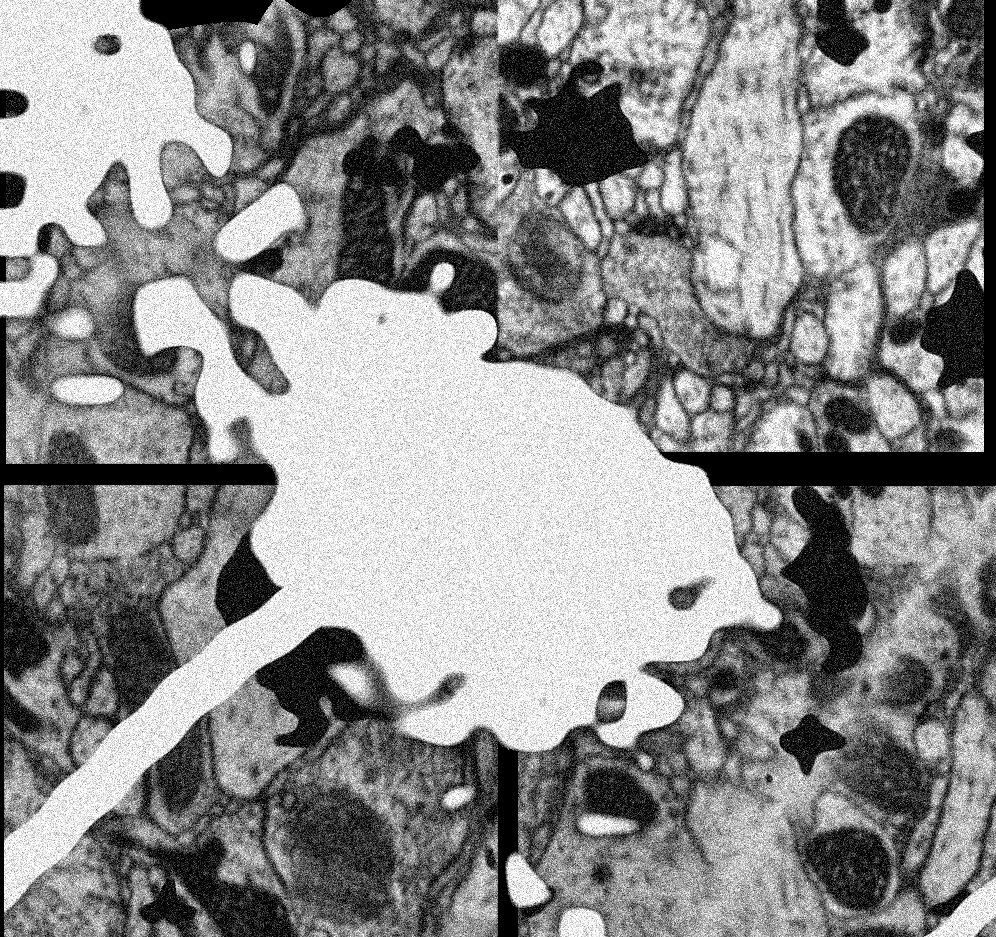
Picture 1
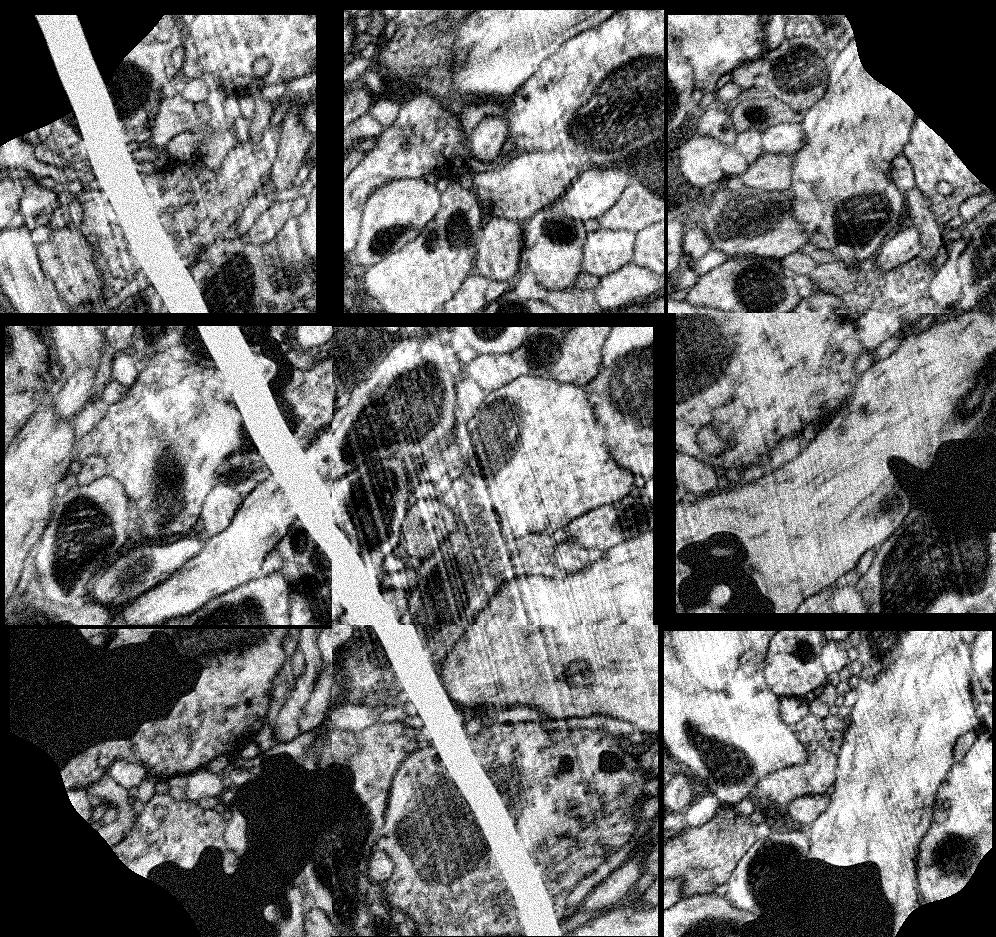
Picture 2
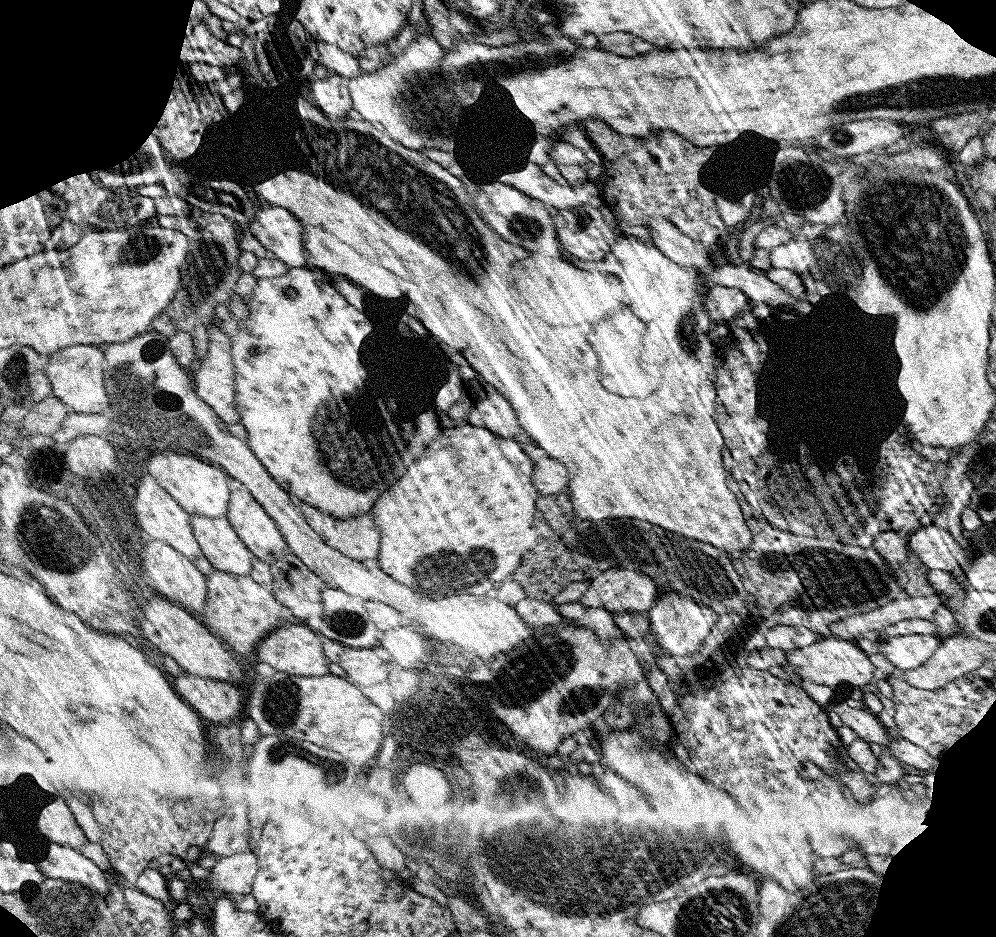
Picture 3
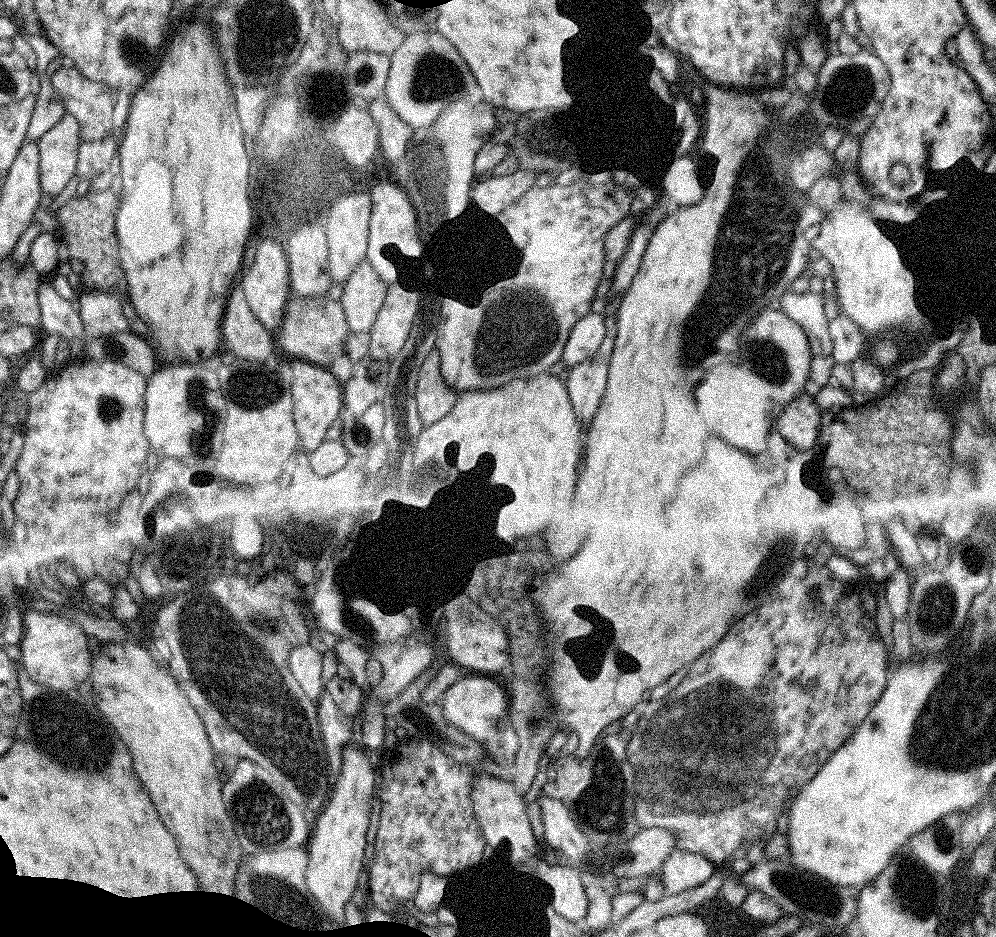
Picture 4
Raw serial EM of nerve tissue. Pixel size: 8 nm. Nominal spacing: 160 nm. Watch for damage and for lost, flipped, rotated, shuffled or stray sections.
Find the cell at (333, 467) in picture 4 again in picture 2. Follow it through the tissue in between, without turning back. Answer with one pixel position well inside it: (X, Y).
(472, 297)

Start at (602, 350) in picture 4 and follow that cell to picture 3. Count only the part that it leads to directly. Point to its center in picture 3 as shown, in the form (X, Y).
(489, 409)

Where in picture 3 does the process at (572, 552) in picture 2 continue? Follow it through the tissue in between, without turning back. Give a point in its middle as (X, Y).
(551, 475)

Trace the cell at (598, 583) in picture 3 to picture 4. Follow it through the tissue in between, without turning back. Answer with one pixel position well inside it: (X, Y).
(477, 640)

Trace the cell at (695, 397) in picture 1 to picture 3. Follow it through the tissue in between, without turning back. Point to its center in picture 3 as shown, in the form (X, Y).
(233, 831)

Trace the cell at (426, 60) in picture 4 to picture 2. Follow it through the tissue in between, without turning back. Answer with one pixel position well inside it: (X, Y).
(772, 173)

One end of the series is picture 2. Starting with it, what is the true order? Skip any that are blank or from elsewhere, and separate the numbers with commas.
2, 1, 3, 4

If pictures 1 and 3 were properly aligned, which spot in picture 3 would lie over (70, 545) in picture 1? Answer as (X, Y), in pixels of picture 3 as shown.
(494, 572)

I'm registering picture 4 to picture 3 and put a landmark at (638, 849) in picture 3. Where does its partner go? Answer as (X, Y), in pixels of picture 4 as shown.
(290, 717)

